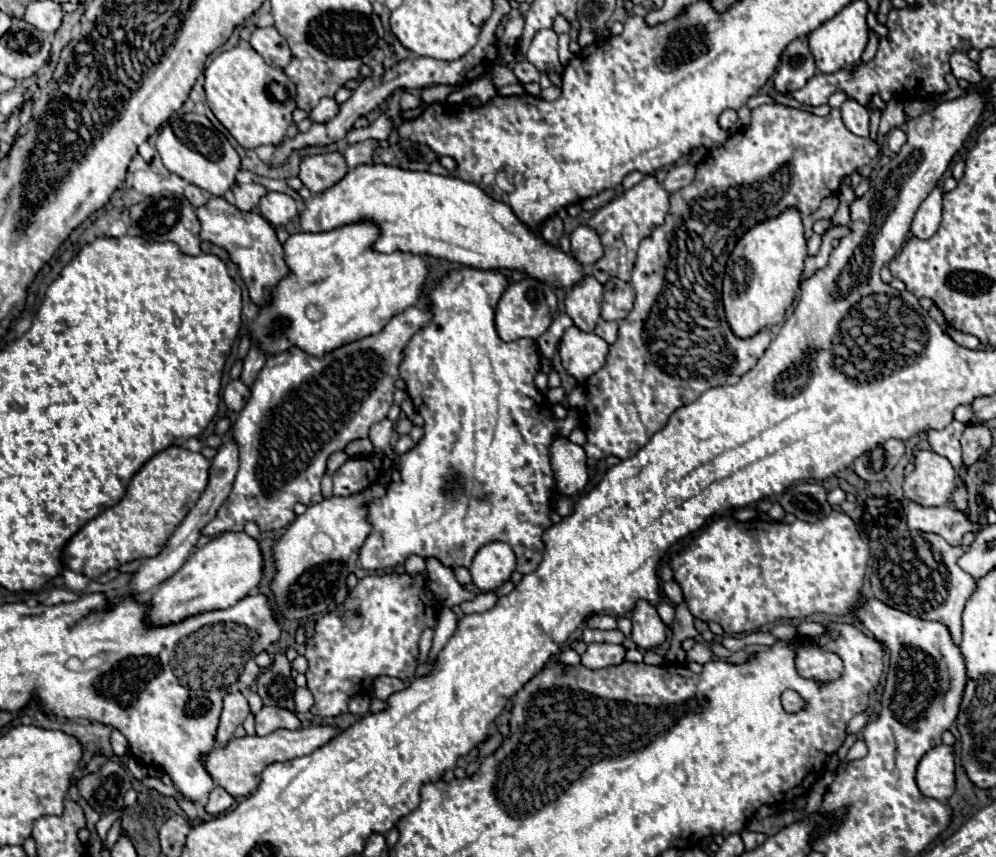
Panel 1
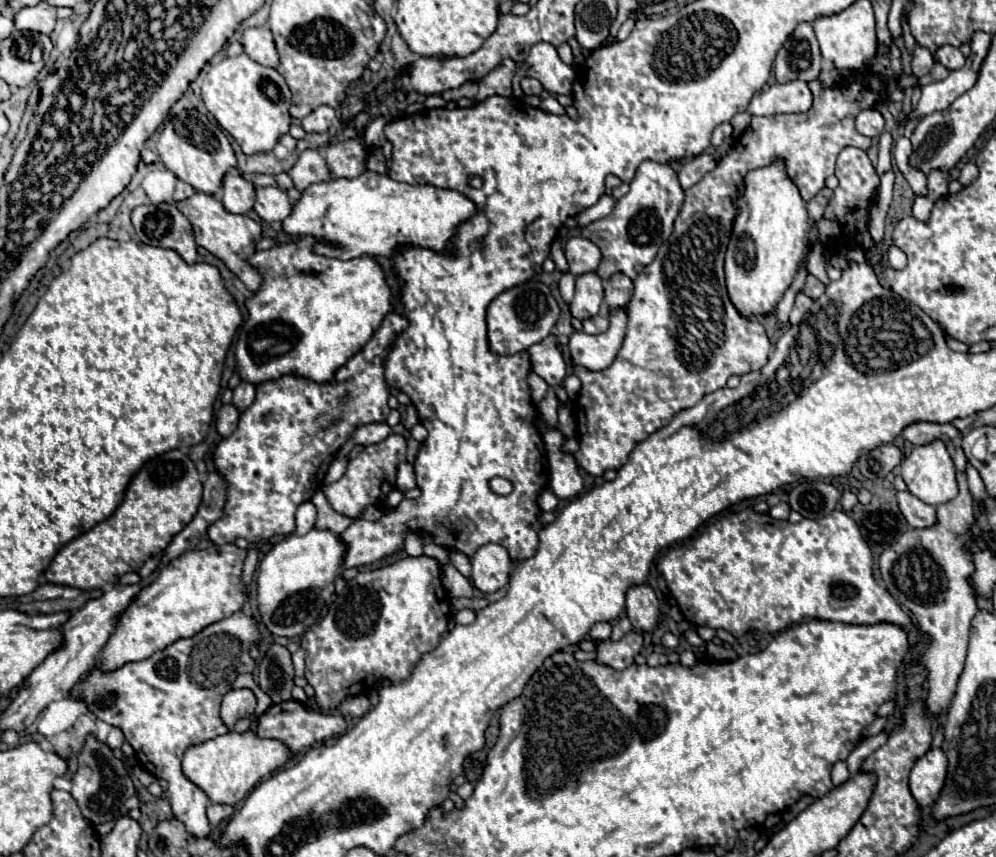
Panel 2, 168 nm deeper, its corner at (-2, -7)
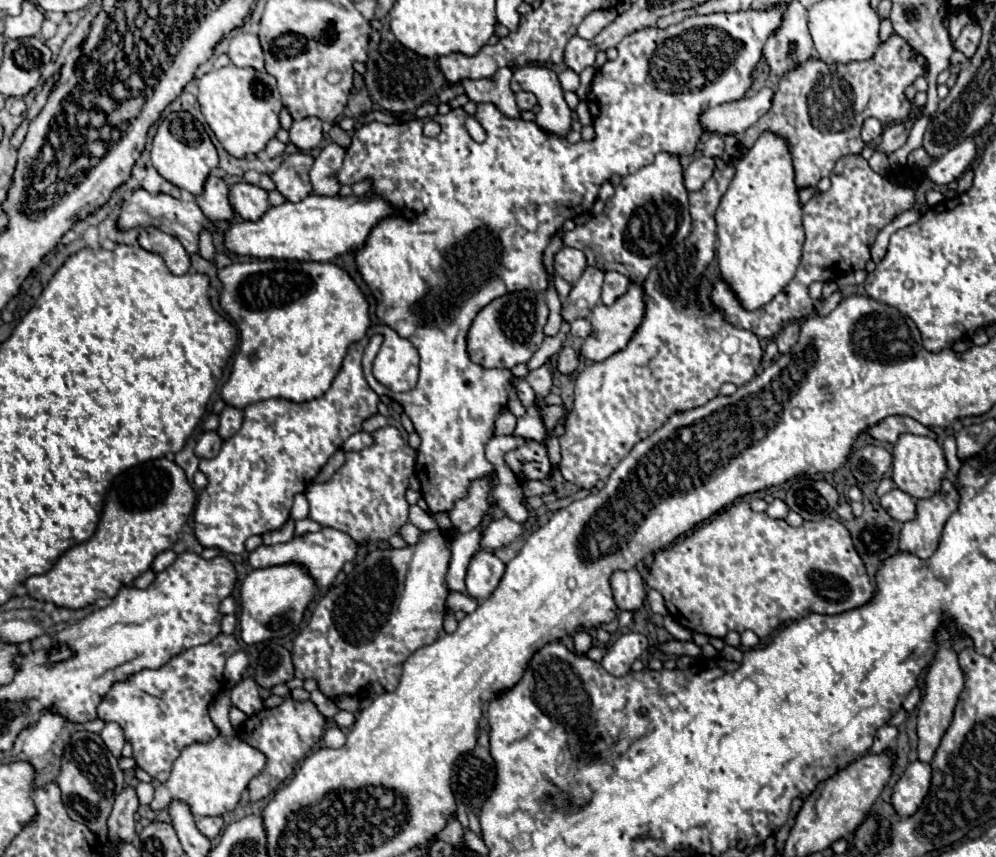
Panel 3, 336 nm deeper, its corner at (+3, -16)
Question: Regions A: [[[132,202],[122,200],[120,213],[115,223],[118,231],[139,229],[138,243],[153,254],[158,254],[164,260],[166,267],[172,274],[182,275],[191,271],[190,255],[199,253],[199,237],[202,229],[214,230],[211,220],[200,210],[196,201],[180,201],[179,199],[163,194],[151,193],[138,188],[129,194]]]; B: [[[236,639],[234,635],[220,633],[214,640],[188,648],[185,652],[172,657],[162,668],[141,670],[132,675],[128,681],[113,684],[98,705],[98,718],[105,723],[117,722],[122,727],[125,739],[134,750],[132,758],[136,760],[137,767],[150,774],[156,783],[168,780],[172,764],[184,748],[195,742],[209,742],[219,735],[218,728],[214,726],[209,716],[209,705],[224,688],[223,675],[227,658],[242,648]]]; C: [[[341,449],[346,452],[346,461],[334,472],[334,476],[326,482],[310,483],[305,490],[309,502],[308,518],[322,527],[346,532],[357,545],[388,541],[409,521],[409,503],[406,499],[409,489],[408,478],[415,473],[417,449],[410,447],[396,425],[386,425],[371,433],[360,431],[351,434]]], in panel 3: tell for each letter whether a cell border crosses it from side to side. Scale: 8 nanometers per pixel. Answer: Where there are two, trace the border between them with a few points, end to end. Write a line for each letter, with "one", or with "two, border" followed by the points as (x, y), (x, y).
A: two, border (139, 229), (141, 227), (153, 226), (171, 233), (179, 240), (189, 255)
B: one
C: two, border (371, 433), (372, 440), (369, 445), (346, 453)

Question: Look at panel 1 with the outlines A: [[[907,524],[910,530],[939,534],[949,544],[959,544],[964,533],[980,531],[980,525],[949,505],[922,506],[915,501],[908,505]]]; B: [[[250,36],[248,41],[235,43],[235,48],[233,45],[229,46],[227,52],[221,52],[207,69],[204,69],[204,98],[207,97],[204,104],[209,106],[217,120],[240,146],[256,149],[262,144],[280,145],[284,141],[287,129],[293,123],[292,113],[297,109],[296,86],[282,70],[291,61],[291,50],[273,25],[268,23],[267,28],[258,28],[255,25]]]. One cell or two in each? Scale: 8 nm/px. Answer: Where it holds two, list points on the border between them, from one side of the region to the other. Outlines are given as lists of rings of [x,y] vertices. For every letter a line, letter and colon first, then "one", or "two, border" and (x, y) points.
A: one
B: two, border (247, 41), (250, 47), (266, 63), (281, 69)

